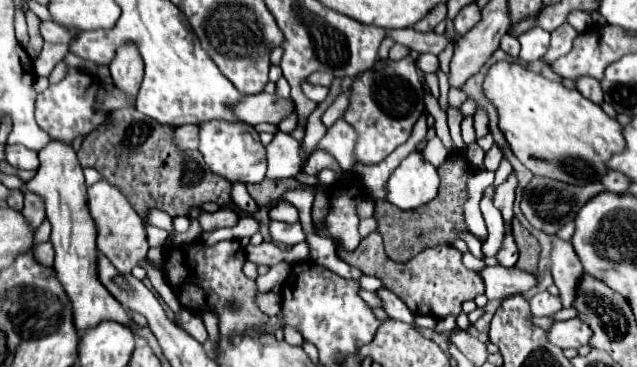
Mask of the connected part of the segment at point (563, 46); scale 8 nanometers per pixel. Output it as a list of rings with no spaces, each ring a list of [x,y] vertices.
[[[563,23],[559,29],[555,29],[551,33],[551,45],[549,45],[549,49],[547,49],[547,53],[545,53],[545,57],[541,61],[545,65],[549,65],[555,59],[559,59],[561,55],[565,55],[567,51],[571,51],[575,37],[577,37],[577,31],[569,23]]]

